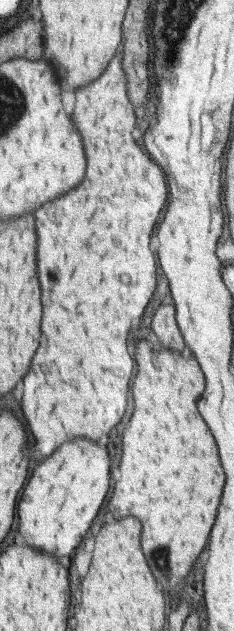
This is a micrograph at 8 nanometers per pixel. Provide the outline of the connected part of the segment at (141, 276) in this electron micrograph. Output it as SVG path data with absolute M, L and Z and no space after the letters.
M122 50L116 51L116 55L110 59L110 64L106 67L104 74L100 78L90 81L84 87L78 87L75 92L75 107L72 120L75 121L76 127L82 133L83 144L86 156L86 176L84 176L84 184L80 184L80 188L76 188L76 192L70 192L66 196L60 196L60 200L50 200L48 204L36 210L36 228L38 229L38 266L40 284L44 284L44 322L42 322L42 330L44 330L44 344L40 344L40 352L36 352L36 362L32 362L32 372L28 370L28 374L24 375L24 392L22 392L22 414L26 418L26 424L30 428L30 432L34 434L35 449L42 458L55 454L64 442L70 441L76 437L86 437L90 441L100 442L101 438L105 438L103 434L110 434L111 428L119 424L124 413L128 400L128 386L130 386L130 376L134 370L134 362L132 356L128 352L128 332L132 328L132 324L138 324L140 317L144 313L154 289L156 288L156 258L154 252L150 250L150 236L154 230L154 225L158 222L158 216L164 208L164 204L168 201L168 187L164 171L158 164L154 162L149 154L138 146L136 140L132 138L132 132L138 127L134 114L134 106L128 98L126 90L128 79L126 79L126 71L122 65Z

